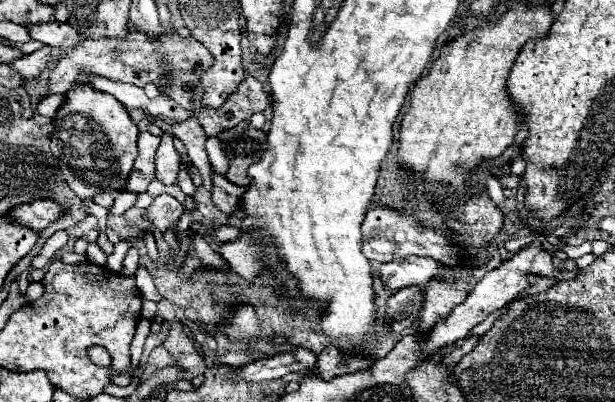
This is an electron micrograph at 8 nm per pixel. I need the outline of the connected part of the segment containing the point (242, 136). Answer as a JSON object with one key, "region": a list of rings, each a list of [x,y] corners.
{"region":[[[240,121],[236,127],[222,131],[218,141],[230,159],[226,179],[246,187],[250,183],[248,167],[266,151],[266,135],[260,129],[254,129],[248,121]]]}

